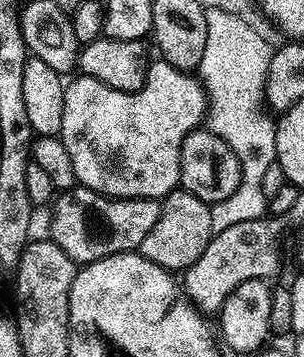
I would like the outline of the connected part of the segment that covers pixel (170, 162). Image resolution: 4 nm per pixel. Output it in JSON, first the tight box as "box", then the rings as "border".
{"box":[61,59,208,199],"border":[[[155,59],[149,62],[146,82],[135,93],[116,91],[91,77],[75,76],[64,91],[64,123],[61,139],[72,159],[76,182],[104,197],[164,199],[180,185],[180,147],[192,130],[203,124],[208,100],[201,80],[189,72]]]}

